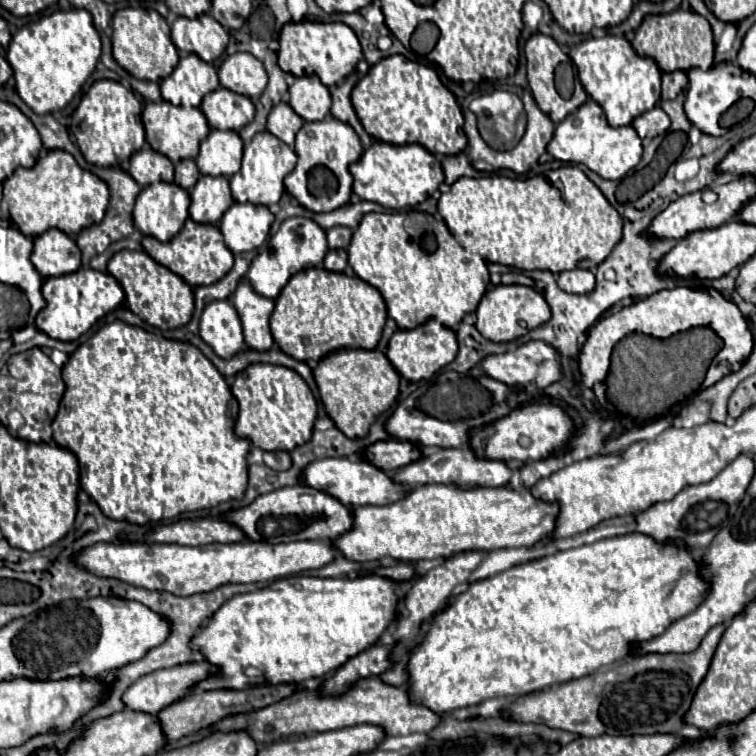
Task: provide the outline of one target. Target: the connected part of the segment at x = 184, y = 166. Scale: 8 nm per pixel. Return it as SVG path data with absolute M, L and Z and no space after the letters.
M184 159L184 161L176 163L176 179L174 179L176 185L190 191L196 185L198 177L200 177L200 173L198 173L198 167L192 159Z

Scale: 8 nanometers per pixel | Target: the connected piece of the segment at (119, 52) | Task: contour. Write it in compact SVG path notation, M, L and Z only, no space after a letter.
M120 9L112 19L112 53L116 63L132 77L144 81L162 81L178 63L178 49L170 39L170 27L154 9Z

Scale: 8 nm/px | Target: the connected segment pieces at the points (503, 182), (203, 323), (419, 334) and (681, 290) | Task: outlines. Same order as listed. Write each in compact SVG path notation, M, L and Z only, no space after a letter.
M560 167L536 177L510 179L510 177L480 177L458 179L448 193L438 201L438 213L448 225L454 239L470 251L482 255L488 263L500 263L520 271L550 271L562 273L576 267L594 269L608 259L614 245L622 239L622 217L608 203L602 191L578 169Z
M228 299L206 305L200 319L200 337L222 359L230 359L244 349L240 317Z
M430 319L428 323L410 329L410 331L396 331L388 345L388 359L394 365L394 369L408 381L424 381L430 379L434 373L438 373L442 367L454 361L458 353L458 341L452 329L440 325L438 321Z
M676 287L676 289L664 289L658 291L654 295L648 295L648 299L640 299L638 303L624 307L622 311L604 317L602 321L598 321L592 329L592 333L588 335L586 343L582 345L580 351L580 373L582 373L582 383L580 387L590 387L596 393L596 403L602 405L604 401L604 393L606 393L606 383L604 379L608 379L608 361L612 355L612 347L616 347L616 343L630 333L644 333L644 335L652 335L652 337L670 337L674 333L692 329L692 327L712 327L724 341L724 347L720 349L720 353L714 357L706 379L702 383L704 389L708 389L710 385L714 385L716 381L720 381L724 375L738 371L746 359L752 353L752 337L750 337L750 325L748 319L744 317L744 313L738 309L738 305L730 299L726 299L724 295L720 295L716 289L690 289L690 287Z

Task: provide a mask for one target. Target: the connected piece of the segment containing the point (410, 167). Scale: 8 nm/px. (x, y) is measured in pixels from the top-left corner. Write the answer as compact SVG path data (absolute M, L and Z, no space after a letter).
M374 141L358 163L350 165L354 177L354 193L364 201L374 201L386 209L402 209L428 199L444 181L438 159L420 145L390 145Z

